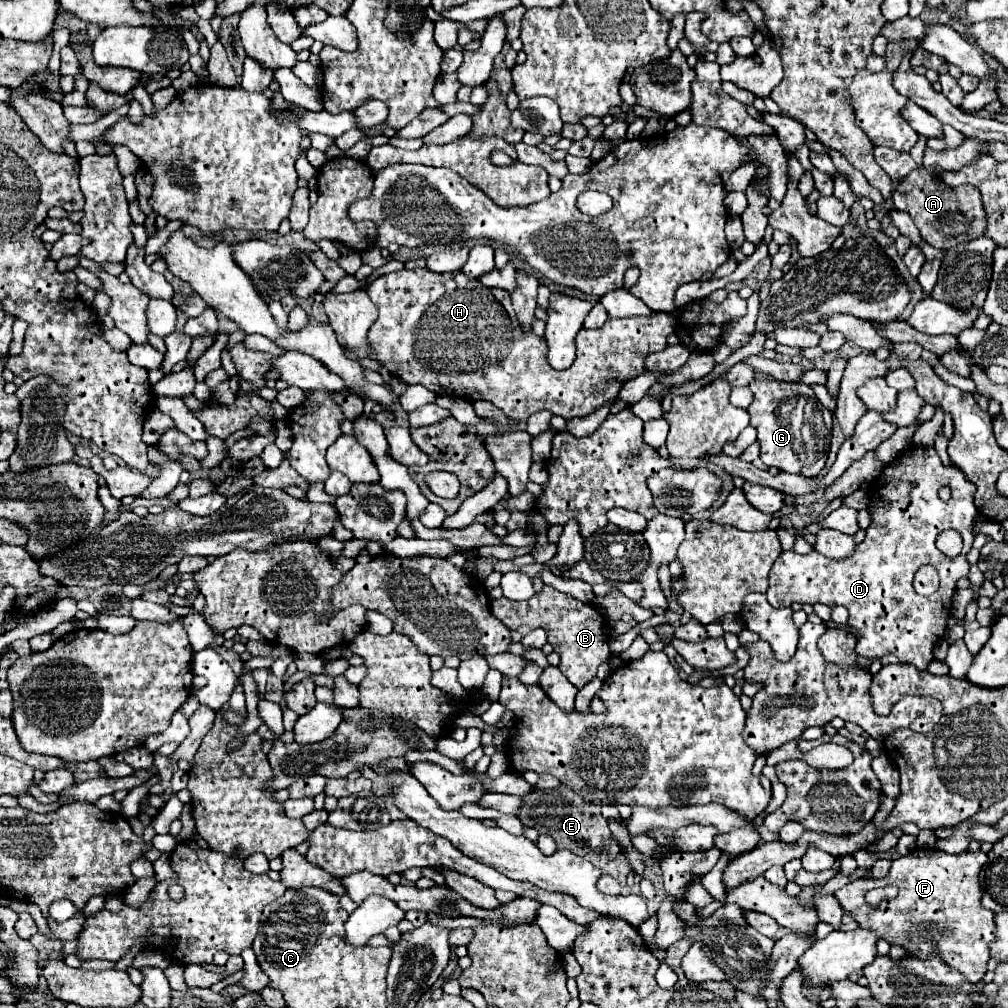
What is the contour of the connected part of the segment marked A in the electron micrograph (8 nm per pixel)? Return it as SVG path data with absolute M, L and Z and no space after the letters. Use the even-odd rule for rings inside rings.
M918 167L904 179L904 183L898 185L898 189L892 195L894 207L900 211L906 211L916 227L920 229L920 235L926 243L938 249L952 249L956 245L968 243L986 231L986 211L982 207L980 191L972 185L960 185L960 187L950 187L946 183L932 183L928 179L928 171Z

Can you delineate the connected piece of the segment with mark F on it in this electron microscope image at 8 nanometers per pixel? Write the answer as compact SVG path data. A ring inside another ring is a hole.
M926 847L914 849L908 855L894 859L890 873L884 879L854 879L836 891L836 899L862 929L874 931L878 939L898 945L918 959L928 959L938 949L942 961L946 961L952 969L958 969L968 981L980 983L990 959L988 943L996 937L994 913L980 905L982 891L978 873L986 861L988 857L982 851L950 855ZM886 885L898 887L898 897L886 899L880 907L872 909L864 901L866 891Z

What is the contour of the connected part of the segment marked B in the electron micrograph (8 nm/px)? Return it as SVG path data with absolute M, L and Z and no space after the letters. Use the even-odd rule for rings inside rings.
M544 585L540 593L526 601L510 601L506 597L496 599L490 603L490 611L494 617L498 617L508 629L520 631L526 635L532 629L544 629L548 633L548 643L554 647L554 651L560 655L560 671L574 683L576 689L582 689L588 681L596 677L596 669L600 663L606 663L610 659L608 649L608 633L606 633L606 619L592 603L582 603L566 593L556 591L550 585Z

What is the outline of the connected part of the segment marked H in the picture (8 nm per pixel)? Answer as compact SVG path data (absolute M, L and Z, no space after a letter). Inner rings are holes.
M400 269L378 277L366 291L380 313L368 331L370 359L380 361L392 375L408 385L424 385L436 395L492 401L506 417L516 421L526 421L532 413L542 409L564 419L592 413L594 407L614 399L628 379L644 373L644 357L652 351L662 351L666 337L672 333L672 327L676 327L676 319L670 313L654 313L650 317L608 319L604 327L596 331L580 329L576 335L576 359L572 367L556 371L548 367L544 339L534 333L524 335L518 321L508 319L492 291L476 279L468 279L462 271L432 275L428 269Z

